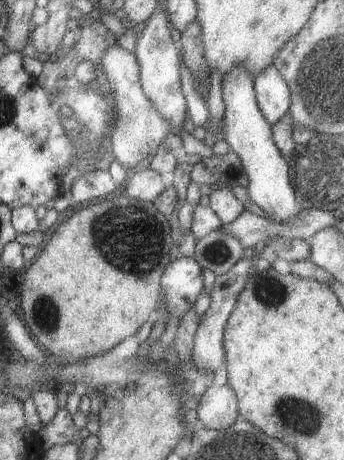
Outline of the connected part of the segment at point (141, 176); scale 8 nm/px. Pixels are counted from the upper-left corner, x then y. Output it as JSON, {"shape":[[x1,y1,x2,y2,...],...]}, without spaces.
{"shape":[[150,168,130,174,123,187,129,196,148,202,155,202,166,189,168,185,162,172]]}

